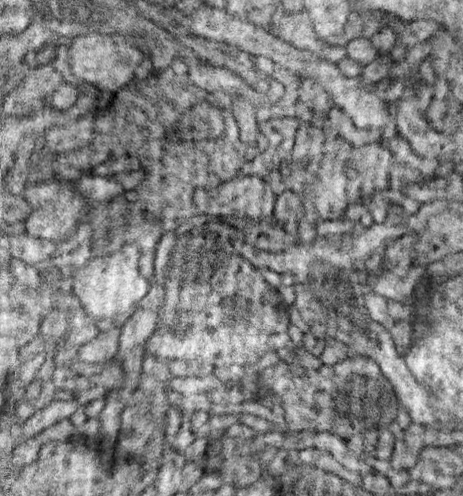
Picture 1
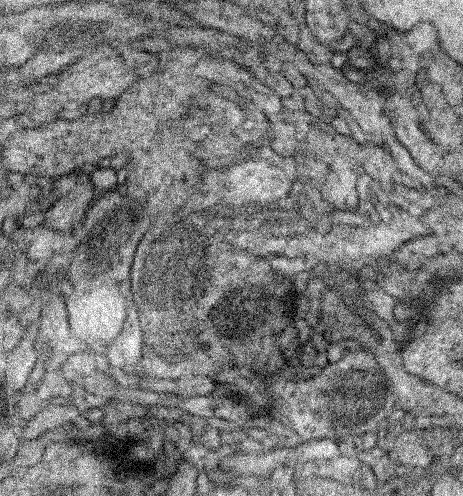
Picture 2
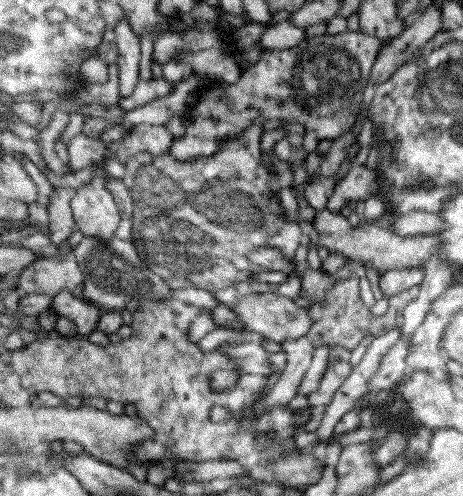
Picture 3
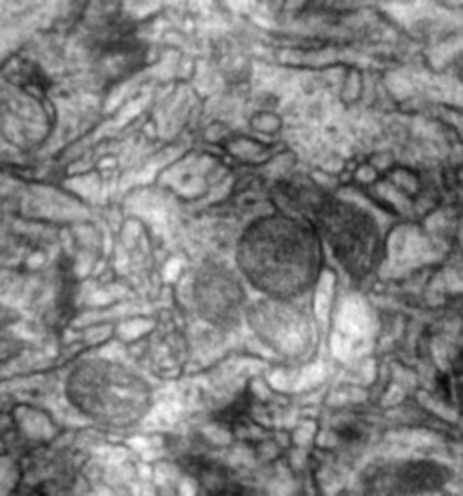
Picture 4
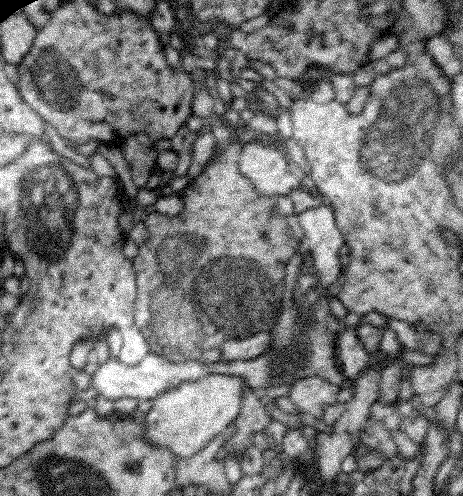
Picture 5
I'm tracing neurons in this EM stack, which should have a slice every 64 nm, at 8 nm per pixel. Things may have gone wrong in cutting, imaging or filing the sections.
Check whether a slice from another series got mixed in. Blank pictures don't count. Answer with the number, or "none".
none

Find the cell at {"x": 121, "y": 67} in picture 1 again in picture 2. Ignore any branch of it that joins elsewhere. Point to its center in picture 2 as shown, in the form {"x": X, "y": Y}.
{"x": 97, "y": 74}

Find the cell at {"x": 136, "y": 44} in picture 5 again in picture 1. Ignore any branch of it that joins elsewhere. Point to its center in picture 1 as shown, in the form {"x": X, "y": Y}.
{"x": 462, "y": 354}

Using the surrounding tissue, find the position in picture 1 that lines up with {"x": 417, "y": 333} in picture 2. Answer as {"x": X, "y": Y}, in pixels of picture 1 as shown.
{"x": 415, "y": 336}

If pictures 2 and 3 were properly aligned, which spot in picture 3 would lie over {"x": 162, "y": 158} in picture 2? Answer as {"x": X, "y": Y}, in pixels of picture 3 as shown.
{"x": 176, "y": 329}

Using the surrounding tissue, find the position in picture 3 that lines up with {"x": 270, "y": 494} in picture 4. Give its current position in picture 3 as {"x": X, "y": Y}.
{"x": 150, "y": 11}

